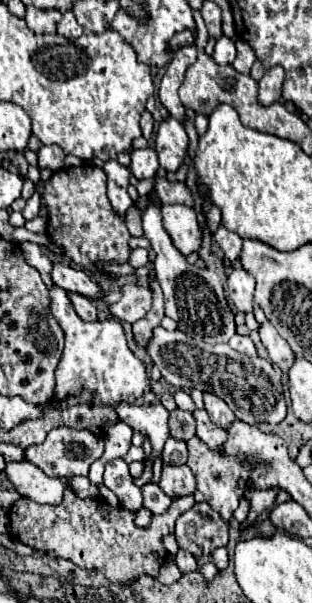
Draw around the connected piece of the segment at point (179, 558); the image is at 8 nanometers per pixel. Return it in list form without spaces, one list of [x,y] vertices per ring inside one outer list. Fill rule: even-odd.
[[[178,549],[174,561],[176,561],[176,565],[178,565],[178,569],[180,569],[182,573],[190,573],[190,571],[196,571],[196,569],[198,569],[196,559],[192,557],[192,553],[188,553],[188,551],[184,551],[184,549]]]

